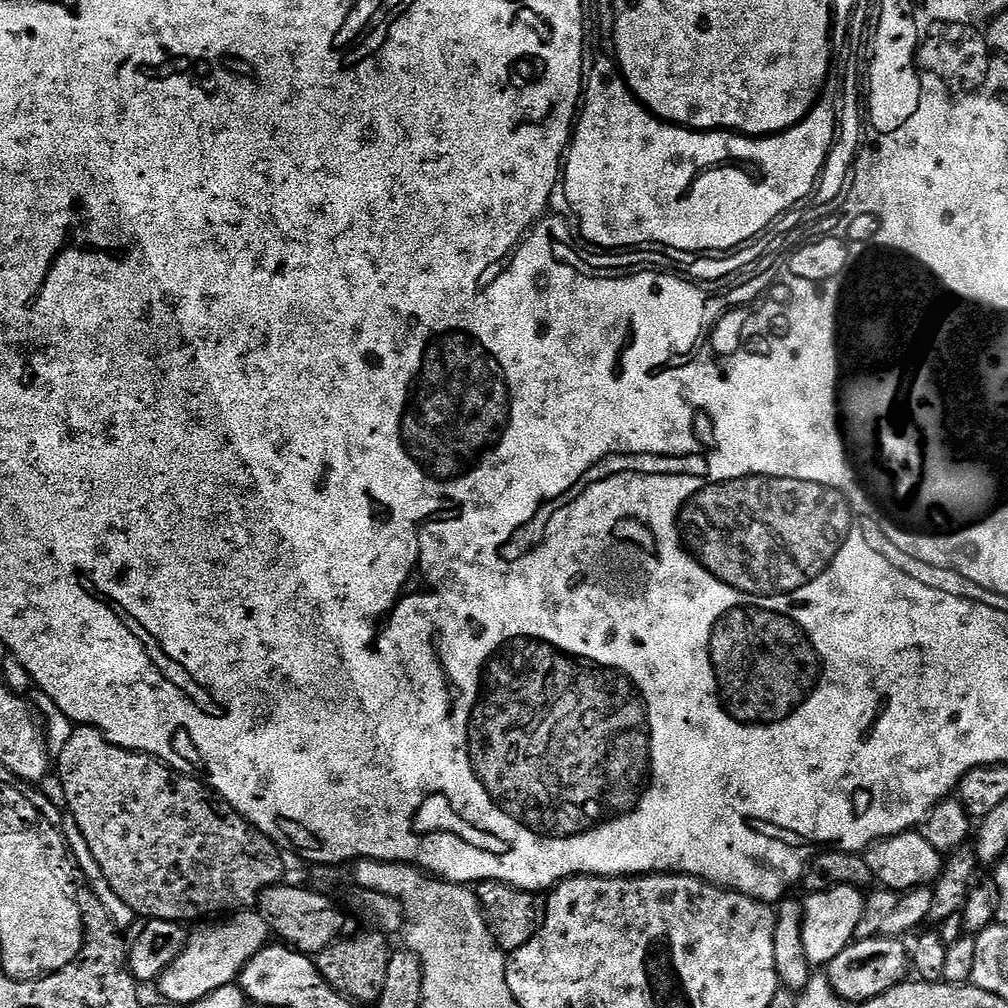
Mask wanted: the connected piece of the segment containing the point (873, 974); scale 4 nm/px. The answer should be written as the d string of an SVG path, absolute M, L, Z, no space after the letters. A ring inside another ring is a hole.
M877 934L859 940L848 944L846 950L826 966L828 980L845 1002L878 998L878 994L886 994L886 990L905 983L910 976L910 948L907 943L904 945L903 939Z

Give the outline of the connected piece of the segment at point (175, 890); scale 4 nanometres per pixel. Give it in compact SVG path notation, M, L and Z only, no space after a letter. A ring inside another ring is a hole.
M91 726L73 727L69 741L58 751L58 758L60 788L68 803L67 811L78 822L78 830L82 830L86 846L90 846L94 862L98 862L106 882L110 882L110 890L137 917L189 922L248 910L264 891L285 879L281 845L258 831L203 779L176 772L146 752L120 748L109 742L99 728Z

